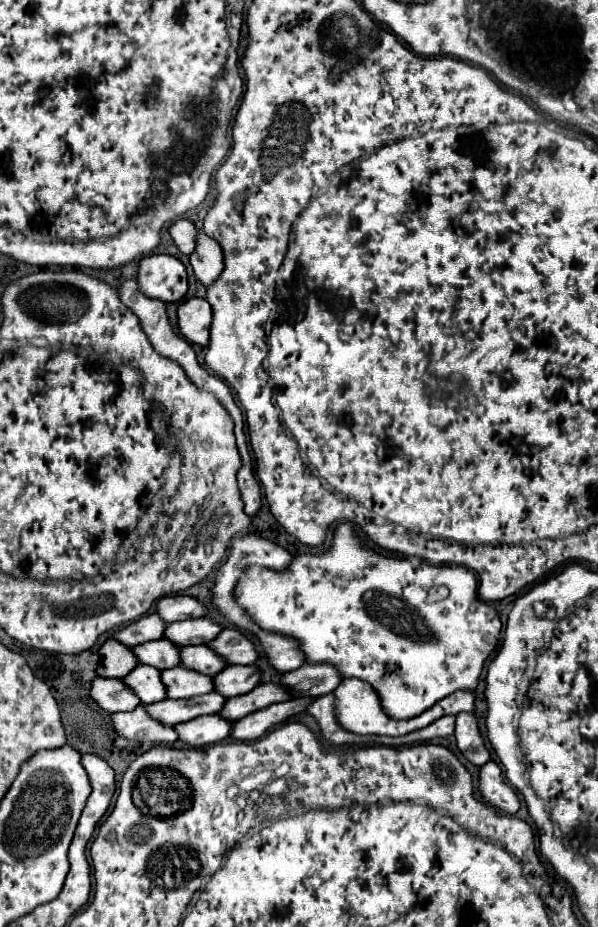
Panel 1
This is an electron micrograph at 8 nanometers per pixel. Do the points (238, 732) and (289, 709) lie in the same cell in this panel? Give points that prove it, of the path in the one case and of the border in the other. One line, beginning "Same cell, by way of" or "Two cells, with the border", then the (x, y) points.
Same cell, by way of (263, 723)

